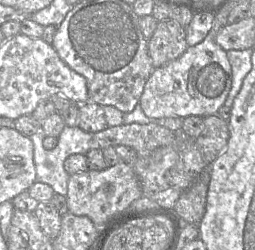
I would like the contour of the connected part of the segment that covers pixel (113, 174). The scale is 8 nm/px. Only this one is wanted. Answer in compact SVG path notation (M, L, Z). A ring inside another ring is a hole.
M120 162L104 170L87 170L70 175L66 199L69 213L86 216L99 227L142 196L143 192L132 165Z

